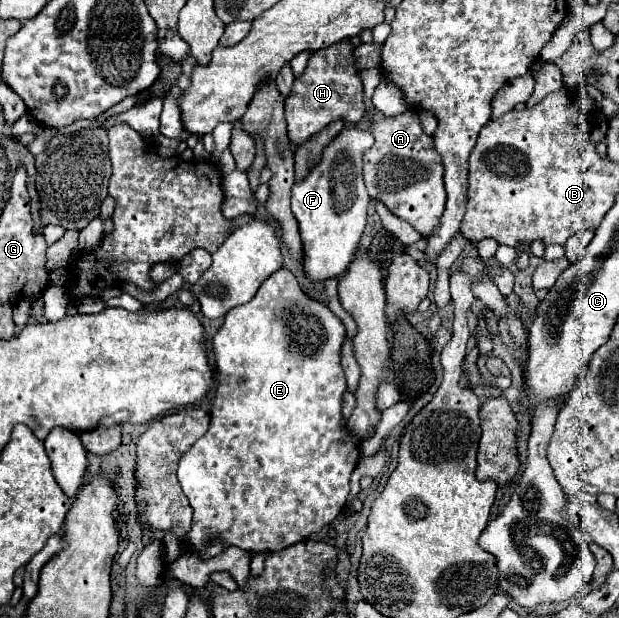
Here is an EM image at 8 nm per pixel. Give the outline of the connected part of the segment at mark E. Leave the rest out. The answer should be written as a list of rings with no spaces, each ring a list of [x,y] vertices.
[[[281,267],[273,275],[269,275],[263,281],[263,287],[259,287],[257,295],[249,303],[239,305],[225,315],[225,323],[213,337],[213,353],[215,353],[219,385],[213,395],[211,425],[209,431],[181,457],[177,467],[179,483],[193,507],[193,527],[189,533],[189,545],[193,543],[195,547],[201,547],[207,541],[221,537],[225,547],[237,545],[243,551],[251,551],[251,553],[271,553],[271,551],[281,551],[293,543],[299,543],[301,539],[319,531],[323,525],[331,523],[337,517],[349,495],[349,477],[359,463],[359,441],[351,437],[351,433],[345,429],[341,421],[341,397],[347,389],[345,375],[339,365],[343,339],[345,339],[345,325],[331,313],[331,309],[325,303],[307,297],[299,287],[295,275],[287,267]]]

